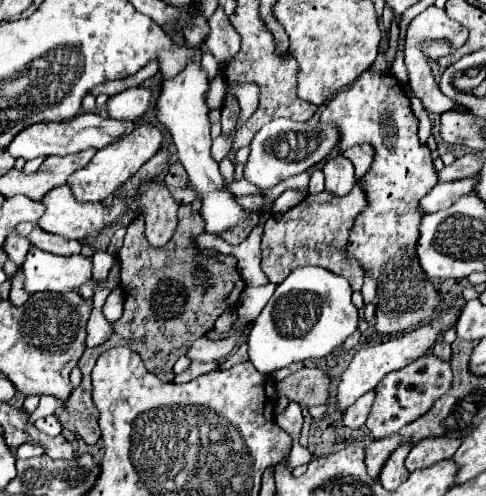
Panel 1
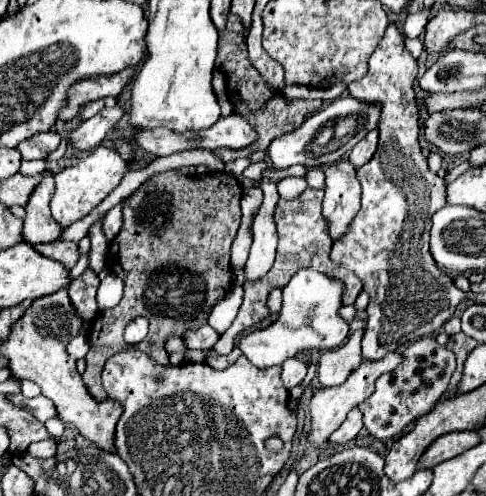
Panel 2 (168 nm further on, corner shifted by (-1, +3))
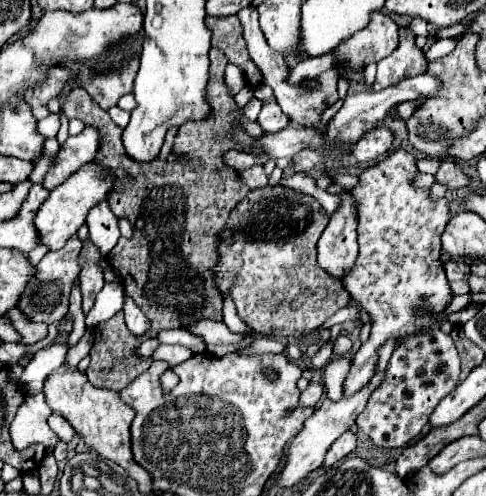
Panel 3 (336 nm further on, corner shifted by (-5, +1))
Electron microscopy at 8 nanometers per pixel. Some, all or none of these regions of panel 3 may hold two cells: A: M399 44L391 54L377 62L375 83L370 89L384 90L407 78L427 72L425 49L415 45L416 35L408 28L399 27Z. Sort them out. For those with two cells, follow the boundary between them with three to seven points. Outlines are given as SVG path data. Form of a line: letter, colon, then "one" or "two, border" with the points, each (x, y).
A: one

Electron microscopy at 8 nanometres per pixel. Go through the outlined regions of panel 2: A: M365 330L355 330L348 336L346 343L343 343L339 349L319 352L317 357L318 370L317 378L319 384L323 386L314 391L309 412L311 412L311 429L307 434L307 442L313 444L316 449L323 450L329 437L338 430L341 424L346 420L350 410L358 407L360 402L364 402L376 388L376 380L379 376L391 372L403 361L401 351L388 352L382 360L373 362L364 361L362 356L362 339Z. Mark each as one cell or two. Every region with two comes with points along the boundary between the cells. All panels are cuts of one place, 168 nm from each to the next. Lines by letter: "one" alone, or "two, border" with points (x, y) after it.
A: two, border (363, 361), (348, 375), (343, 383), (323, 387)

